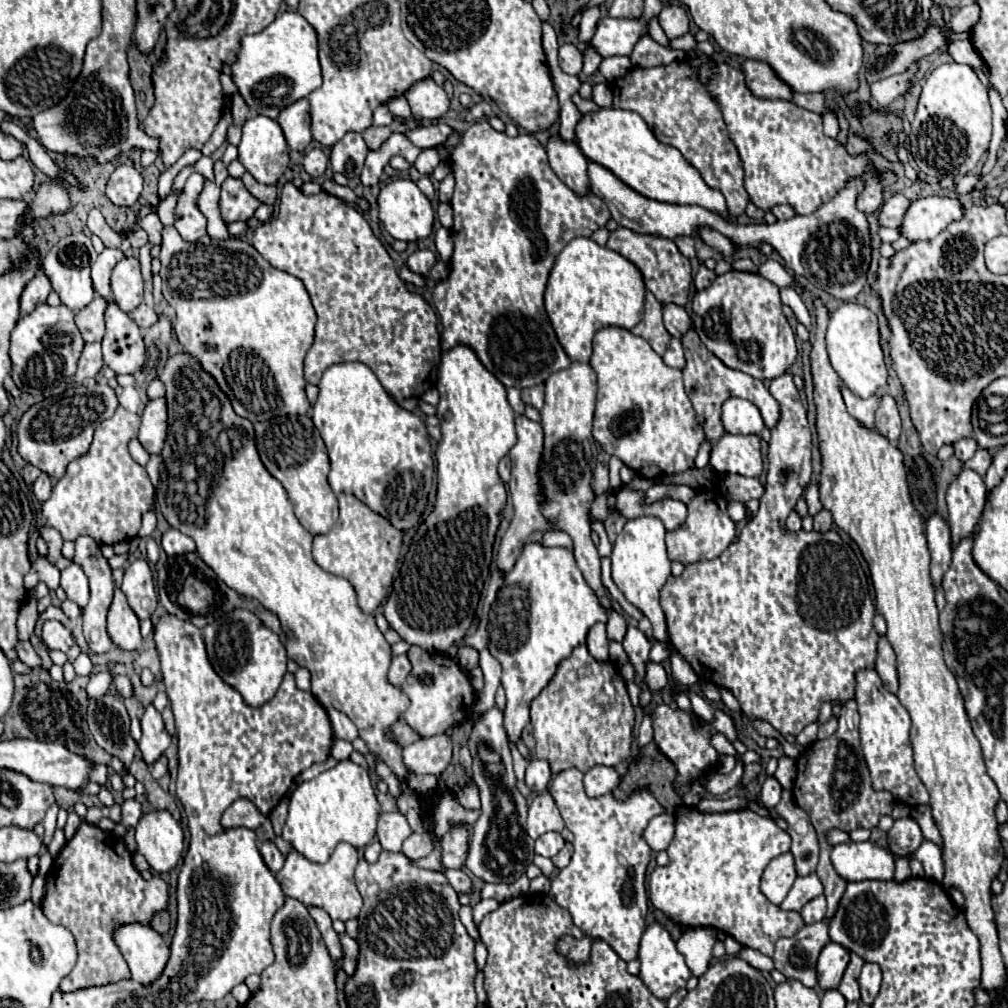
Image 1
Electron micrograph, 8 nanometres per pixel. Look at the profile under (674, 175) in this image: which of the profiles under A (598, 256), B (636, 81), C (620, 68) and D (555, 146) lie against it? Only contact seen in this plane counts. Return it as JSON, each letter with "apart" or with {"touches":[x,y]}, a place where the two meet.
{"A":"apart","B":{"touches":[680,154]},"C":"apart","D":{"touches":[580,151]}}

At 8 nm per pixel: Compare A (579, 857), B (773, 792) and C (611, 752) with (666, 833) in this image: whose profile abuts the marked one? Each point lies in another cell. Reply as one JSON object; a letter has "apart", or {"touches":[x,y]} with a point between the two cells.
{"A":{"touches":[645,830]},"B":"apart","C":"apart"}

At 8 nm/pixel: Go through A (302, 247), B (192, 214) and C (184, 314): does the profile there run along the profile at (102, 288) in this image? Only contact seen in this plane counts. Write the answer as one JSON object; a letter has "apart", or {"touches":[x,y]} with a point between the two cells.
{"A":"apart","B":"apart","C":"apart"}

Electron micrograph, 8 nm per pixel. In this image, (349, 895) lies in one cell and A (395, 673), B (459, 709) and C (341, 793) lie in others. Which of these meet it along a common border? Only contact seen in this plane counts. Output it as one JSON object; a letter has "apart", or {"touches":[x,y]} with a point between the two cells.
{"A":"apart","B":"apart","C":{"touches":[330,855]}}

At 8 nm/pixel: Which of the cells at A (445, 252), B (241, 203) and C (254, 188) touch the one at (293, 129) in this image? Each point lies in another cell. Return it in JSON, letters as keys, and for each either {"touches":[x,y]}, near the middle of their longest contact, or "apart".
{"A":"apart","B":"apart","C":"apart"}

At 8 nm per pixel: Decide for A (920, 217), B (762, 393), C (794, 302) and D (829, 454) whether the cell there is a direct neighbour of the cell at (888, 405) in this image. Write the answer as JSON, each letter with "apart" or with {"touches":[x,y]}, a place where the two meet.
{"A":"apart","B":"apart","C":"apart","D":{"touches":[884,436]}}

